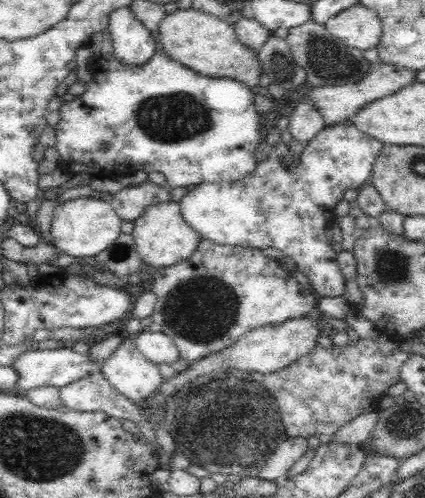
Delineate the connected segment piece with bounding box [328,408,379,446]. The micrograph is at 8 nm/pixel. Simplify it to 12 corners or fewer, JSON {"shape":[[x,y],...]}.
{"shape":[[376,408],[360,413],[328,443],[360,446],[378,424]]}

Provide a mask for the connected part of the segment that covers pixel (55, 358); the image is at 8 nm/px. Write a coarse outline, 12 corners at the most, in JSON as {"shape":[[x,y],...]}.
{"shape":[[71,345],[24,351],[11,364],[13,391],[60,388],[100,371]]}

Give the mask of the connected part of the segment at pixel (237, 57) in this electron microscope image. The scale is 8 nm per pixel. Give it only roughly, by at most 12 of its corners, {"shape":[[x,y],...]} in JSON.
{"shape":[[192,7],[159,22],[165,53],[204,76],[256,86],[257,52]]}

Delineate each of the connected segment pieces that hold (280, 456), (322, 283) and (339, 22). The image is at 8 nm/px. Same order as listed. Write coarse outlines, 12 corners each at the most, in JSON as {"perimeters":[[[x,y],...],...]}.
{"perimeters":[[[305,438],[280,441],[258,477],[276,481],[308,458]],[[346,120],[294,170],[270,151],[195,185],[183,219],[218,244],[282,251],[323,297],[346,279],[325,230],[385,144]],[[354,4],[325,22],[346,46],[379,43],[376,11]]]}

